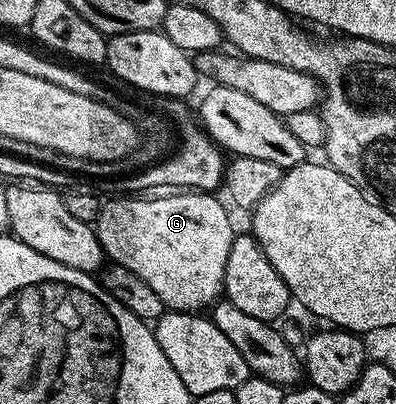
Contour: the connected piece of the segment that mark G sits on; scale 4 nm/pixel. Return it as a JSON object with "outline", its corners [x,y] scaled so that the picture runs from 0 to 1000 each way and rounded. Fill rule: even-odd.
{"outline":[[[417,478],[409,483],[417,483],[409,493],[376,493],[386,488],[316,488],[326,493],[285,493],[278,502],[268,500],[263,510],[258,510],[255,530],[247,532],[240,554],[245,592],[255,599],[255,611],[265,621],[268,634],[273,634],[293,658],[331,666],[331,676],[341,676],[341,686],[361,686],[361,696],[371,696],[371,705],[381,705],[381,715],[389,718],[391,725],[402,725],[402,740],[417,750],[424,767],[497,775],[551,748],[551,743],[561,738],[568,718],[573,626],[583,626],[583,606],[593,589],[588,552],[578,545],[581,515],[576,510],[568,515],[566,507],[545,493],[551,485],[538,478]]]}

